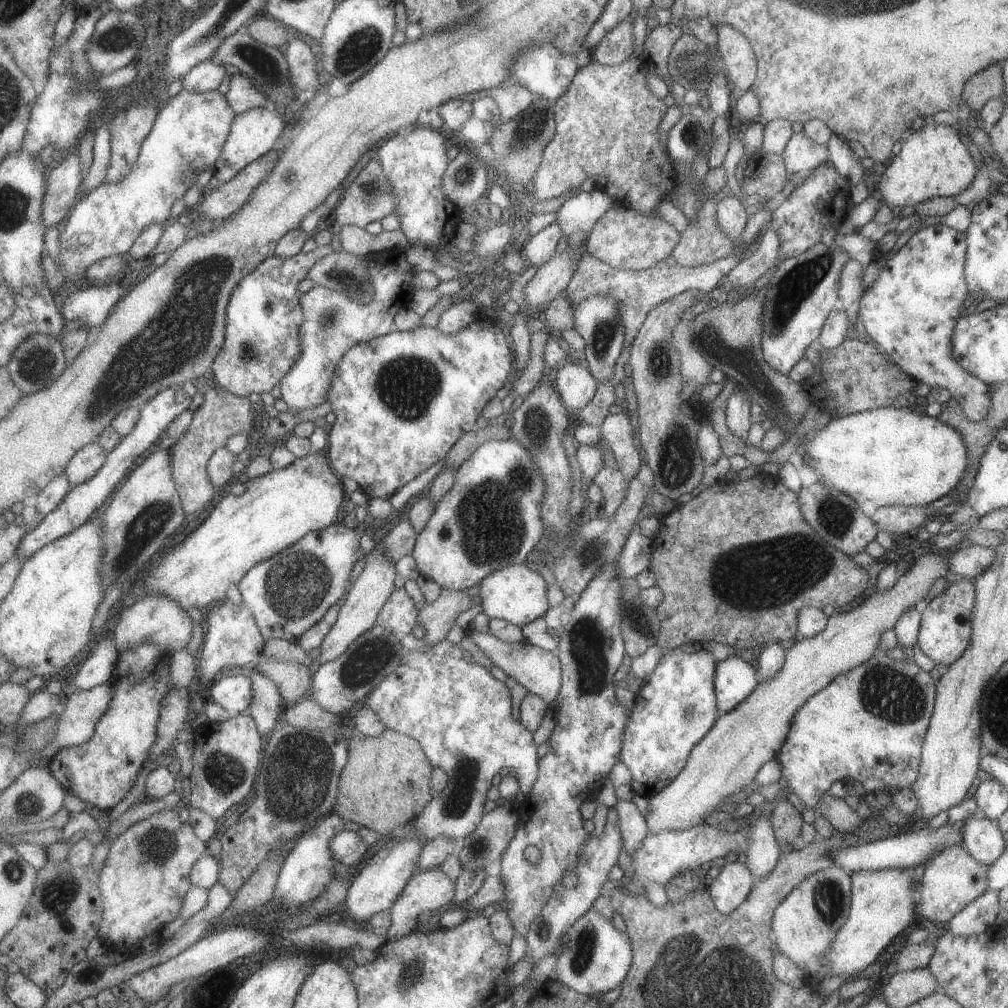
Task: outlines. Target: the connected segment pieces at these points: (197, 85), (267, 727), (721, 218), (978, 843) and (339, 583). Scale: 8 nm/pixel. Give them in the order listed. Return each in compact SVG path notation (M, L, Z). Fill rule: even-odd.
M211 59L199 63L191 69L184 78L184 89L188 91L207 92L215 91L230 76L226 65L215 64Z
M255 666L235 667L231 672L243 674L252 680L254 693L248 713L258 722L262 734L271 734L276 730L275 726L279 717L283 718L286 706L279 687L273 679L255 669Z
M725 195L716 202L717 226L735 243L744 229L748 213L737 196Z
M971 813L960 825L962 845L977 861L989 866L1003 850L1003 836L990 818Z
M337 522L329 528L320 531L311 531L299 542L276 554L273 558L263 561L251 569L239 584L239 591L243 596L243 602L253 611L259 628L267 641L271 639L299 640L312 626L321 622L326 617L327 611L344 598L348 592L349 576L359 559L365 558L361 548L362 533L357 529L351 529L342 522Z

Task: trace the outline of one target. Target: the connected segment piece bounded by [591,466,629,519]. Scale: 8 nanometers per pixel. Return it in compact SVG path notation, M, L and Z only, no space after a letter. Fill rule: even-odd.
M603 466L592 476L591 482L602 492L601 513L610 519L623 502L629 481L621 471Z

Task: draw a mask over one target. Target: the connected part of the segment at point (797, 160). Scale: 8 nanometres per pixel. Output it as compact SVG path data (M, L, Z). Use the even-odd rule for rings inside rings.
M802 132L793 133L780 157L789 174L807 173L818 164L828 160L828 150L826 145L813 142Z

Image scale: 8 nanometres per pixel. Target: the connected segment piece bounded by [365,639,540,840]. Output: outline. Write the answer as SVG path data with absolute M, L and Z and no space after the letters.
M446 639L440 643L435 643L434 645L427 645L427 647L432 646L431 651L421 652L414 651L407 655L402 660L402 665L395 669L395 672L386 678L381 684L370 694L370 698L367 700L365 706L370 706L373 710L376 710L384 723L388 726L389 729L396 730L400 733L408 734L413 738L416 738L420 743L422 743L423 748L426 750L427 756L431 759L431 762L435 767L443 767L451 777L448 787L443 791L443 794L439 798L434 798L428 805L427 808L418 816L415 817L412 822L404 827L404 833L421 833L424 837L427 837L429 840L437 837L451 837L455 840L464 840L466 836L469 836L472 832L477 830L479 824L483 820L485 813L491 808L491 805L487 798L489 798L489 792L493 788L493 780L495 776L503 770L503 768L513 769L517 772L517 777L522 788L522 792L525 796L528 796L533 790L535 783L538 779L538 774L540 771L540 758L537 756L537 744L533 740L532 732L524 725L524 722L520 719L513 716L513 698L511 698L511 690L505 682L497 680L493 674L487 668L483 668L481 664L476 664L475 661L471 660L463 648L459 644L451 644Z

